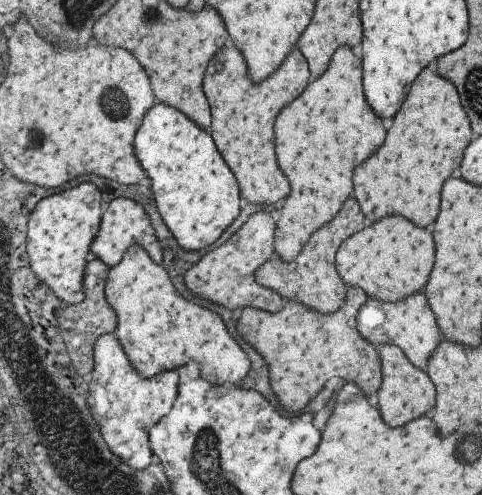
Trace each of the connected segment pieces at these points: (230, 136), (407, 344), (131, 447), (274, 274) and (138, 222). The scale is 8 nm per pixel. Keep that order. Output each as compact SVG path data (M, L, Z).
M233 46L221 48L209 60L207 70L203 74L203 88L205 88L205 96L207 96L209 110L211 110L211 128L209 130L211 130L211 138L215 140L217 152L221 154L221 158L225 160L225 164L229 166L229 170L233 172L233 176L237 180L241 199L253 202L253 204L273 204L279 198L287 196L289 186L287 186L285 176L277 168L275 148L273 148L273 130L271 128L273 128L273 118L279 112L279 108L289 104L289 100L297 98L307 82L309 82L307 64L305 64L305 60L299 52L287 54L283 64L271 76L267 76L261 84L253 84L249 80L245 60Z
M419 292L407 296L405 304L389 304L389 302L367 298L367 302L357 310L355 322L357 322L359 334L365 340L369 340L371 344L395 344L405 358L421 370L425 370L427 356L433 352L433 346L437 346L437 340L439 340L435 318L427 306L425 296Z
M113 333L102 334L94 340L92 360L91 382L89 392L86 392L87 408L99 426L107 448L115 456L121 456L129 468L147 468L153 462L148 432L169 412L177 396L177 370L159 372L153 378L137 376Z
M349 196L343 202L341 210L335 214L335 218L329 220L325 226L317 228L309 236L309 240L305 242L301 252L291 262L283 262L279 258L267 260L254 272L255 282L261 286L265 284L269 288L275 288L283 298L293 298L311 310L317 310L323 314L337 310L337 306L345 298L345 286L333 268L333 254L343 238L347 238L349 234L353 234L361 228L363 228L363 214L361 214L357 202L353 200L353 196Z
M117 197L104 205L100 225L89 246L89 252L94 254L95 259L102 260L107 268L111 268L119 263L123 252L132 244L141 246L155 264L161 264L161 260L163 260L161 246L159 246L150 218L145 214L144 208L130 198Z

